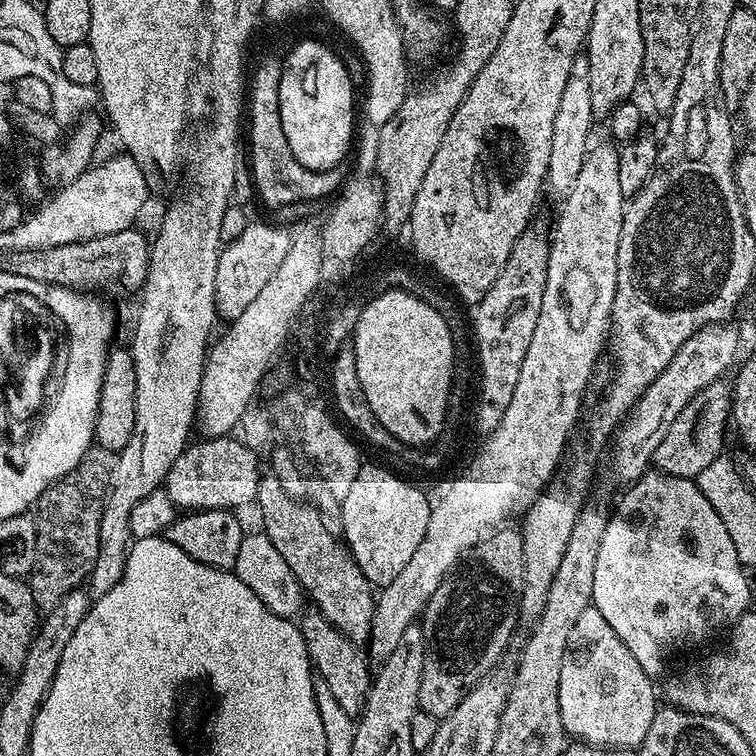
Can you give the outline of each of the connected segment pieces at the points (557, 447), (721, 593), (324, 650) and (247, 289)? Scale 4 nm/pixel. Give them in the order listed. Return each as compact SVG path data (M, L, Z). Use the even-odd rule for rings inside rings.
M605 138L601 144L593 143L589 147L586 158L582 162L582 170L578 170L578 178L574 178L574 186L570 186L568 195L563 197L560 213L556 216L556 229L550 232L550 243L548 245L548 269L546 270L546 290L542 294L542 314L538 314L538 326L534 326L534 338L530 338L530 346L526 349L526 359L522 361L522 374L518 374L518 383L514 385L514 398L510 398L510 406L506 406L506 414L502 414L502 422L498 424L495 430L487 437L484 449L476 456L476 461L472 464L472 469L465 476L460 476L444 492L444 497L433 503L430 522L426 526L426 538L422 538L422 546L414 550L413 557L405 568L384 588L379 589L376 596L376 610L372 619L372 632L366 641L366 652L373 661L382 662L394 654L398 641L401 640L402 634L411 624L417 623L423 617L424 607L428 605L428 600L442 586L442 582L447 576L452 575L454 569L467 557L475 544L491 536L497 528L501 527L511 518L515 512L523 513L526 505L530 504L545 488L552 482L552 477L557 475L562 461L565 459L564 447L568 444L568 435L572 432L572 427L576 424L576 419L580 416L580 407L584 404L584 391L588 388L588 383L592 380L592 371L596 368L596 363L600 360L604 348L606 352L606 341L610 336L610 321L612 319L612 303L616 293L616 283L618 282L618 238L622 238L622 218L626 207L626 198L622 194L622 185L618 182L618 158L620 149L611 139Z
M652 470L625 492L628 493L621 498L620 504L618 500L615 505L602 546L598 548L592 607L610 622L610 630L614 630L626 650L634 654L645 674L656 678L672 652L679 648L696 648L706 643L715 632L736 625L749 611L752 588L748 585L749 573L740 563L738 550L734 550L730 530L726 530L714 506L706 502L706 496L695 480L665 476Z
M315 608L307 609L305 613L301 615L298 623L300 625L300 631L303 634L303 640L307 644L308 656L313 662L313 669L319 677L324 678L336 702L339 703L344 712L353 718L357 717L364 709L365 698L371 688L372 681L372 670L368 668L369 661L365 653L359 645L356 645L352 640L342 635L341 632Z
M252 222L249 223L246 230L242 230L242 234L238 238L221 247L218 258L218 274L216 275L216 311L223 319L225 316L225 321L236 320L238 314L242 314L242 310L246 310L246 306L250 306L250 302L254 302L254 298L258 298L262 286L266 286L266 282L270 282L270 278L274 278L274 270L278 270L278 266L282 266L282 258L286 258L286 250L290 250L291 245L291 235L285 229L283 232L282 229L275 228L272 224Z

